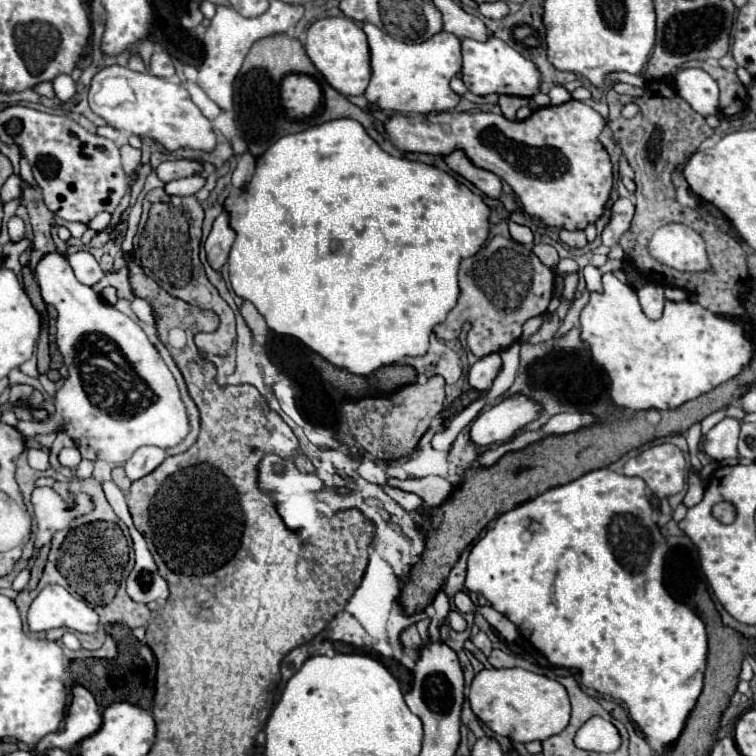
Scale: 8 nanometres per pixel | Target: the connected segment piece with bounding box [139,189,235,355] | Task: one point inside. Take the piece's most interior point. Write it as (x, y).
(169, 246)

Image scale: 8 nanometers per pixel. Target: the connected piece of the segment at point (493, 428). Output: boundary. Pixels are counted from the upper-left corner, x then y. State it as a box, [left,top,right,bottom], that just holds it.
[471,395,539,445]

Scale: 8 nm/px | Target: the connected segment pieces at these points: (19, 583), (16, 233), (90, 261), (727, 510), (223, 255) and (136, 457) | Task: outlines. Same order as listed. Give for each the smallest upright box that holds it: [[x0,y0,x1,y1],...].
[[13,557,35,593],[9,217,25,243],[67,251,103,287],[713,503,735,523],[205,213,235,271],[125,447,167,481]]

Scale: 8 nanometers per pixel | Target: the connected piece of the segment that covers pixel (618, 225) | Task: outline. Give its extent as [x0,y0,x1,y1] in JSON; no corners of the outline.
[601,199,635,245]

